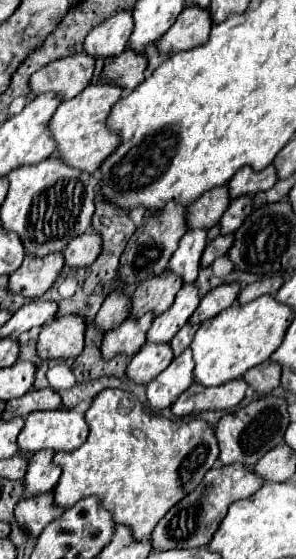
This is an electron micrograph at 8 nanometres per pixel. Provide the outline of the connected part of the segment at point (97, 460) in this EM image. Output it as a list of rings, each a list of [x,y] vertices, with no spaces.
[[[123,389],[101,391],[93,405],[87,409],[85,419],[91,427],[87,441],[73,449],[73,453],[57,453],[53,459],[63,469],[59,485],[55,487],[55,503],[67,509],[83,497],[101,497],[103,507],[115,515],[115,523],[129,525],[137,541],[149,539],[159,519],[201,483],[203,475],[215,465],[219,457],[217,437],[207,421],[201,417],[167,419],[163,415],[151,415],[149,409],[133,393]]]

